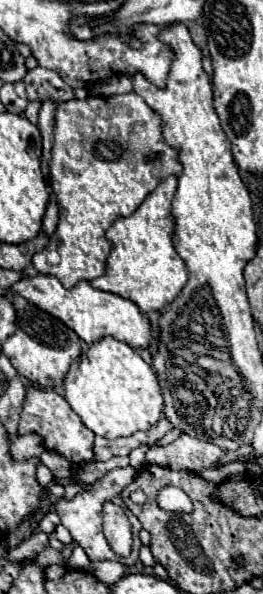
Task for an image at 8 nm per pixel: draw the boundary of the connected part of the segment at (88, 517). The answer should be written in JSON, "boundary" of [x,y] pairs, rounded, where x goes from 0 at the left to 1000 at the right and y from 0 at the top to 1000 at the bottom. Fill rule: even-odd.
{"boundary":[[[483,785],[483,788],[445,788],[445,791],[422,791],[407,795],[392,805],[376,805],[369,811],[354,811],[346,818],[331,818],[316,828],[300,828],[285,838],[270,842],[247,842],[247,838],[224,838],[202,855],[217,862],[217,869],[232,872],[232,882],[270,896],[278,909],[293,909],[308,916],[308,923],[331,929],[338,943],[369,946],[369,943],[437,943],[437,946],[460,946],[468,953],[506,953],[521,943],[529,943],[529,923],[536,923],[536,909],[529,909],[529,892],[536,892],[536,882],[529,875],[490,862],[490,855],[468,848],[460,842],[460,825],[521,801],[521,791]],[[399,845],[430,845],[430,848],[452,848],[475,865],[490,869],[490,879],[506,886],[506,923],[498,923],[498,936],[490,939],[452,939],[422,923],[407,919],[376,919],[369,916],[407,916],[399,902],[392,902],[392,892],[384,892],[384,859],[392,859],[392,848]]]}

